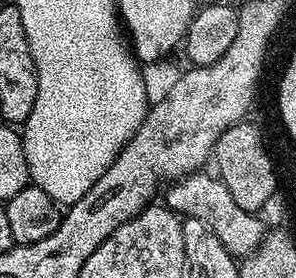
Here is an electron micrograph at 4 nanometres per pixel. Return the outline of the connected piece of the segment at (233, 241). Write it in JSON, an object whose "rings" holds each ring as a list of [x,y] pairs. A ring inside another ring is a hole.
{"rings":[[[206,173],[189,174],[186,178],[169,183],[165,187],[164,205],[167,210],[173,210],[179,216],[199,218],[201,222],[208,224],[208,228],[212,228],[212,232],[216,232],[216,236],[220,236],[220,244],[224,244],[224,248],[228,248],[228,252],[233,254],[235,259],[246,258],[258,248],[264,237],[259,215],[253,210],[240,208],[240,204],[232,200],[232,192],[228,192],[221,178],[213,173]]]}

